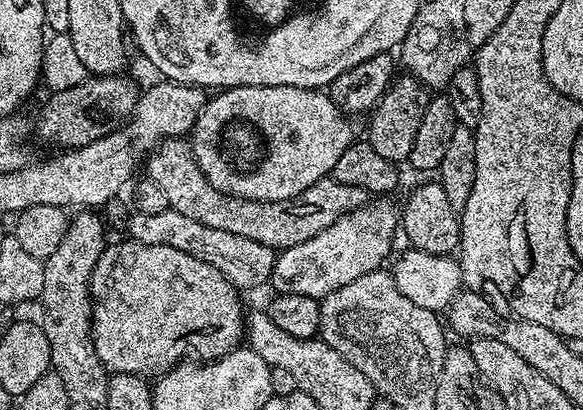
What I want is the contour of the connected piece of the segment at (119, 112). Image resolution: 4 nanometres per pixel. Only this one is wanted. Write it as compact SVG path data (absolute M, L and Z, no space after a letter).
M118 74L116 76L93 76L86 78L81 84L71 86L67 90L59 90L49 96L50 100L41 108L41 113L35 120L35 136L45 144L54 144L57 150L72 150L82 148L107 134L117 131L133 115L137 99L139 97L139 87L133 80L128 80L128 75Z

